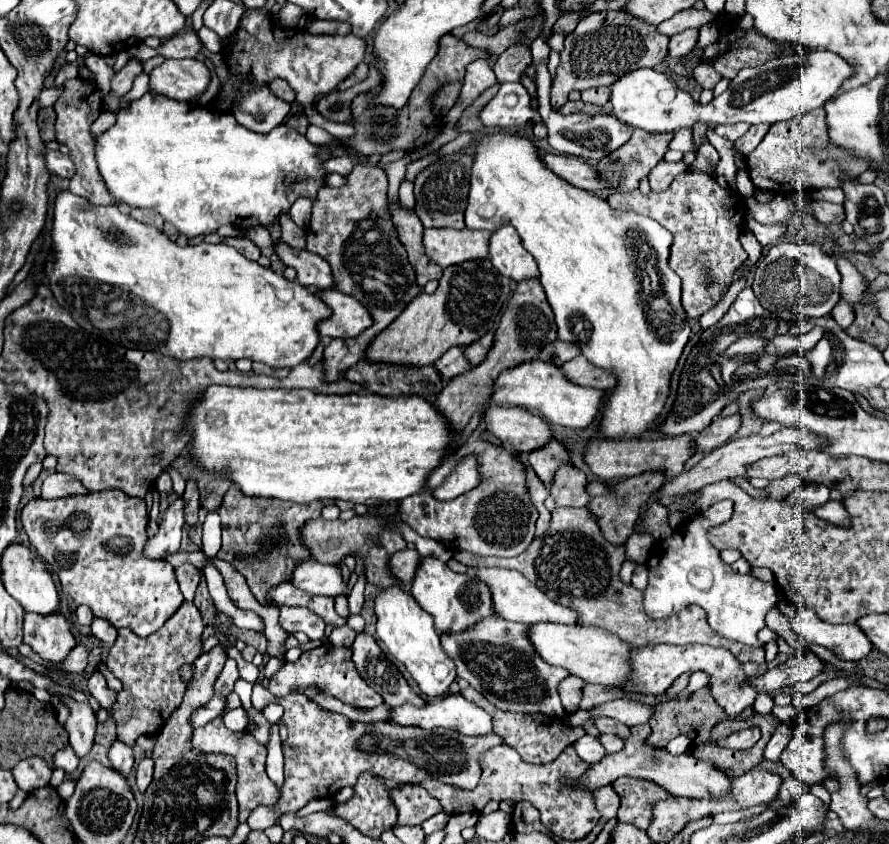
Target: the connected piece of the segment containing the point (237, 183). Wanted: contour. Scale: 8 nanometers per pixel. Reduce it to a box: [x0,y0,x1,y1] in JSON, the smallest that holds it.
[95,94,327,238]

